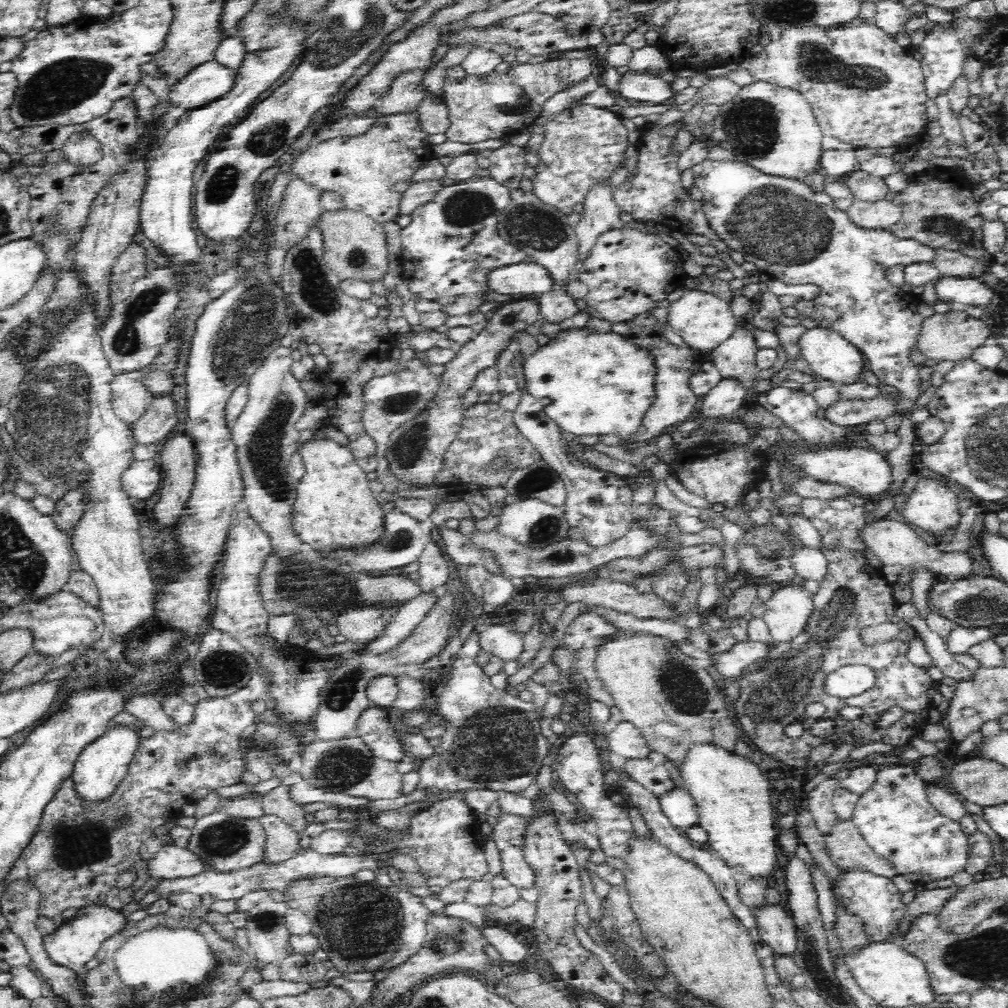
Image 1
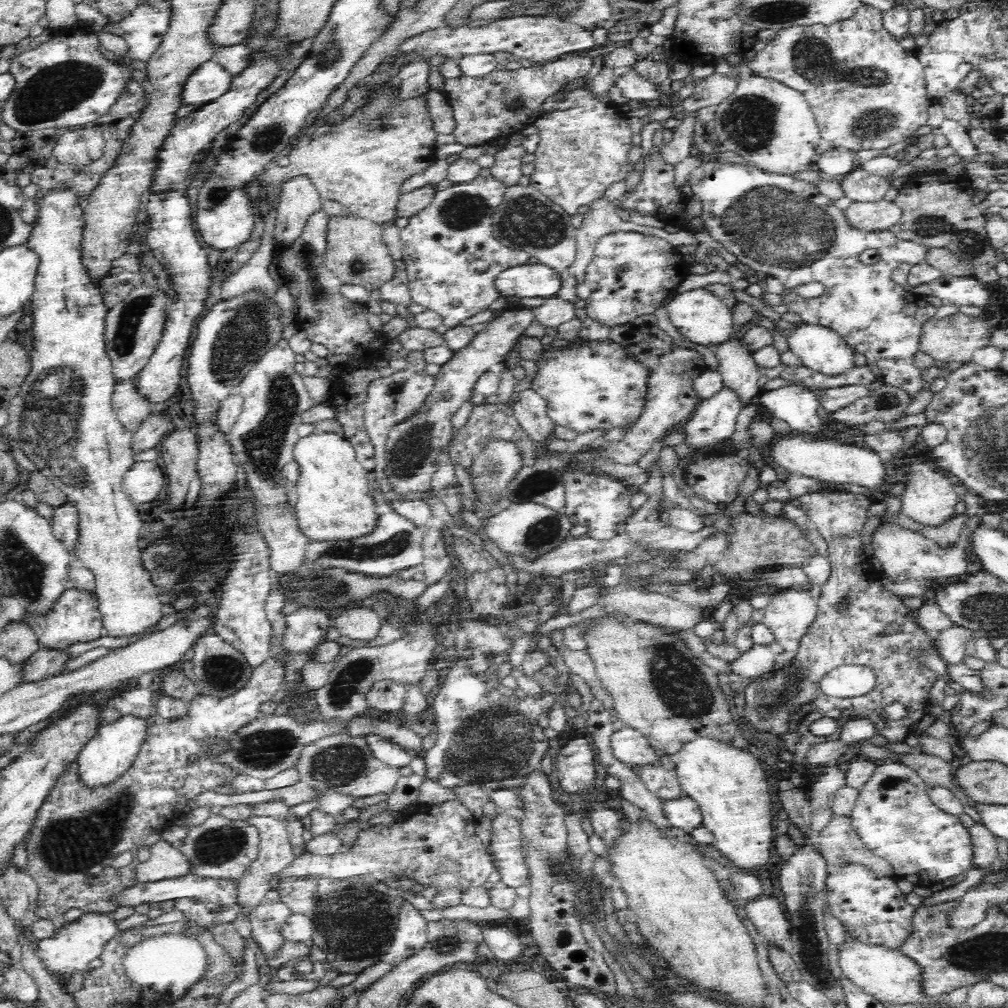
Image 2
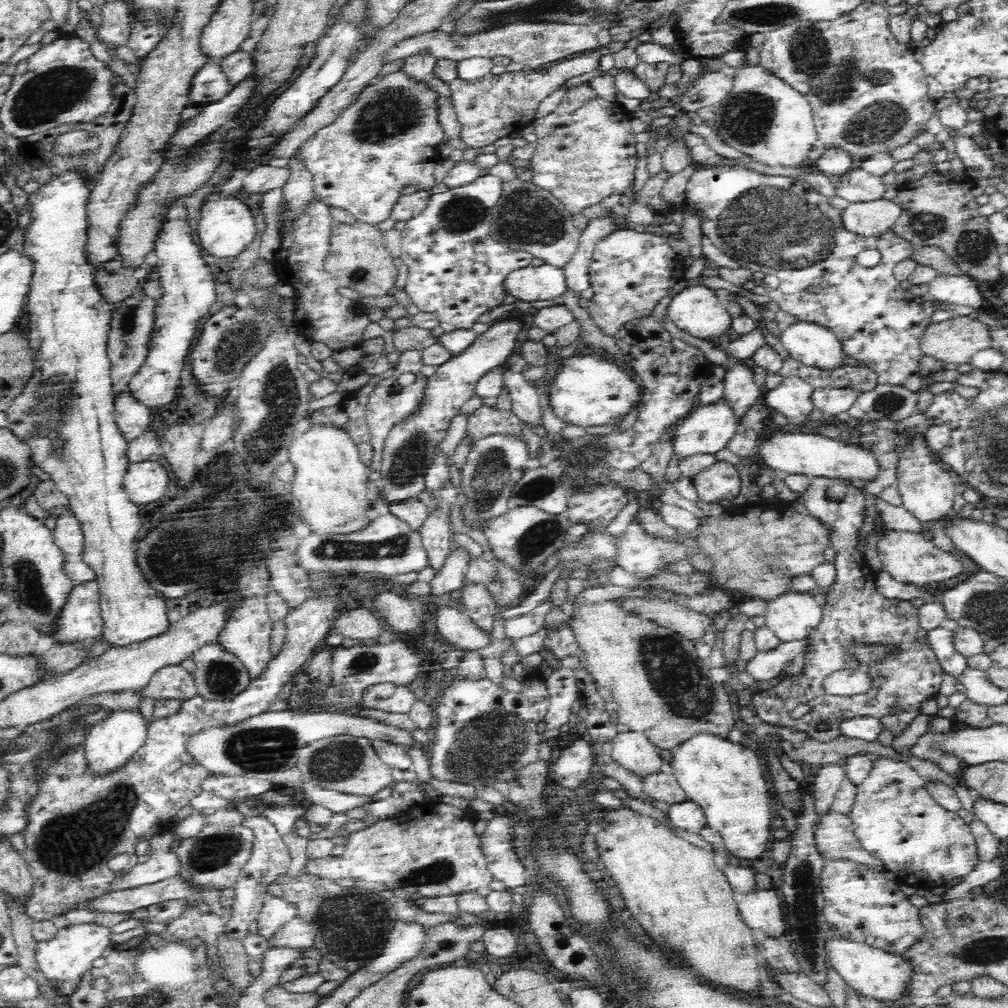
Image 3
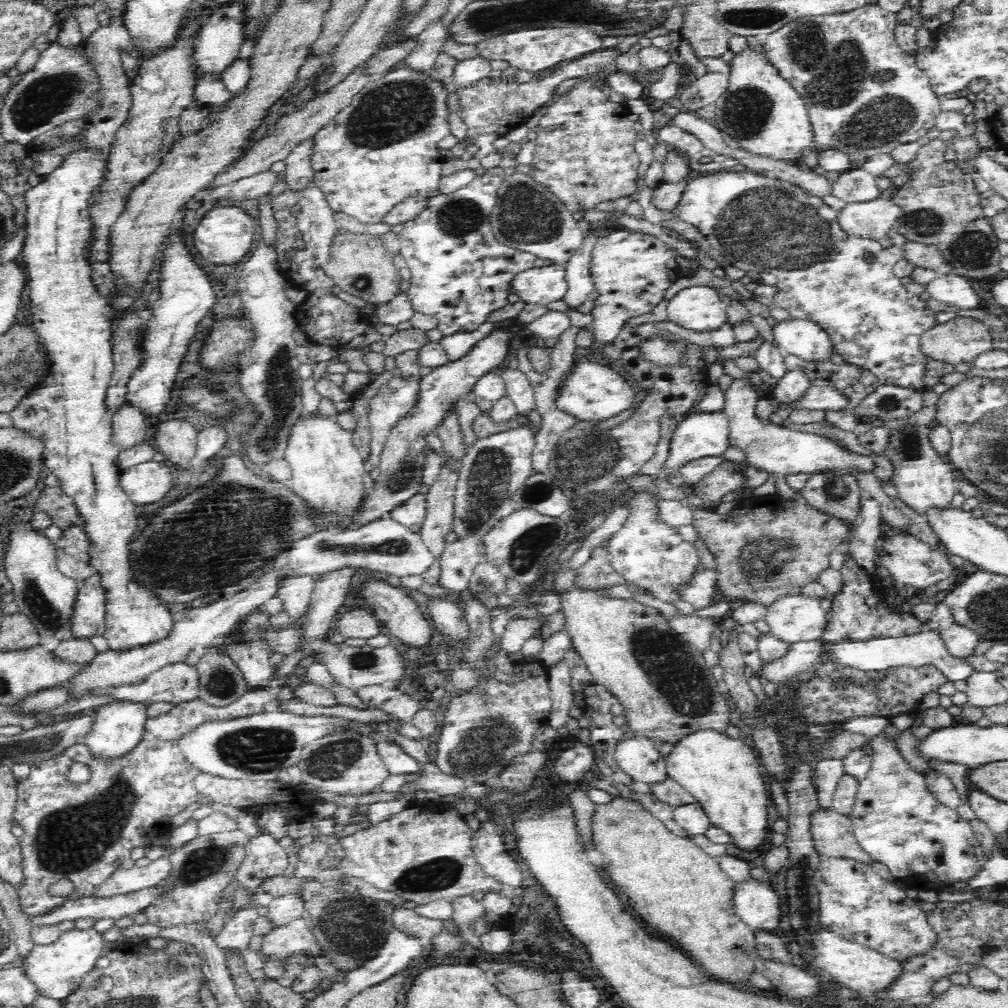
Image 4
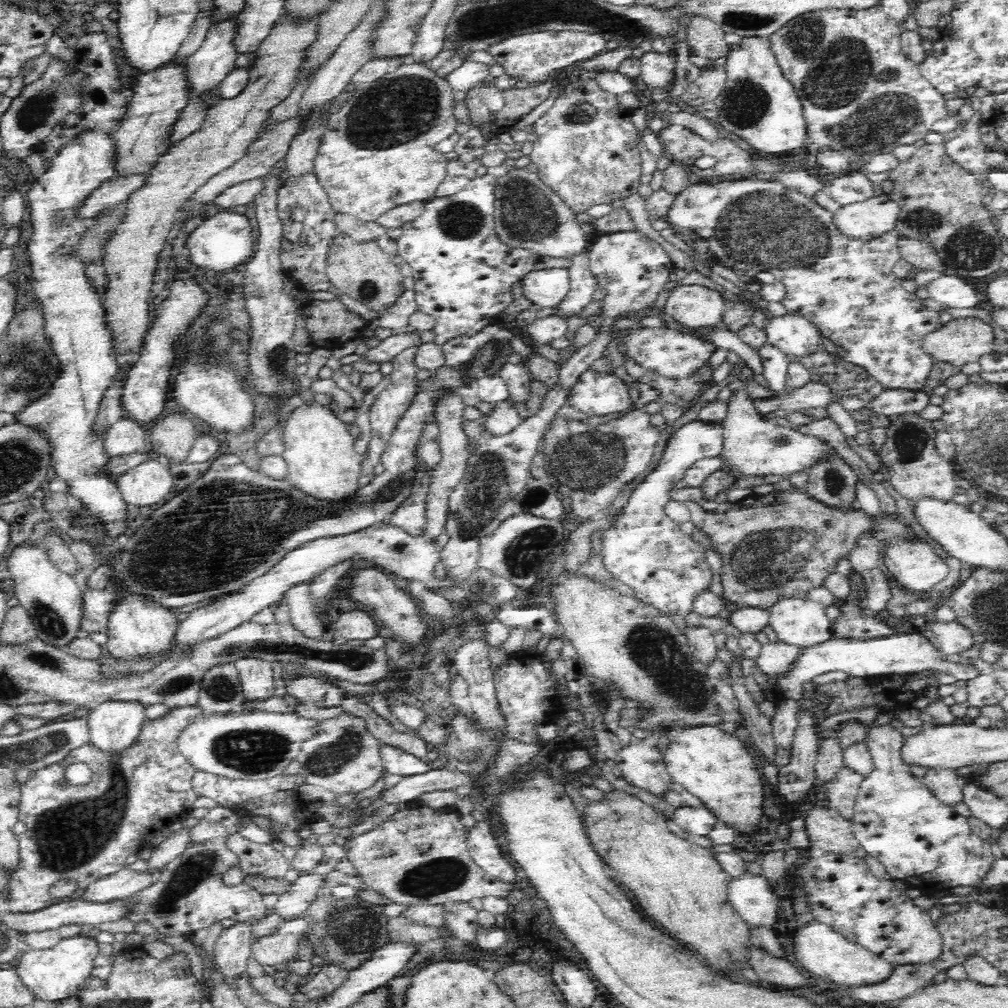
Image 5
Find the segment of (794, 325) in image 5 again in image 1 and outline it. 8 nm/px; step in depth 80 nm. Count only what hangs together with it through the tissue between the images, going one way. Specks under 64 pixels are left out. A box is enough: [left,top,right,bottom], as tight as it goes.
[798,326,864,384]

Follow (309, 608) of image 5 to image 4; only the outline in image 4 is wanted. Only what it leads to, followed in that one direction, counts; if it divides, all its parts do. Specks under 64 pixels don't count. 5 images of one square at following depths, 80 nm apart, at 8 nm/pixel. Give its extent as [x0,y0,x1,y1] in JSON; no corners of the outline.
[277,576,314,622]

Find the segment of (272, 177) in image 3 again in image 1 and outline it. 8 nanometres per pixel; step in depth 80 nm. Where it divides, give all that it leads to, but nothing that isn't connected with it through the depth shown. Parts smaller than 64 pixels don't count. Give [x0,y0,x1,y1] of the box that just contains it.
[288,107,436,224]

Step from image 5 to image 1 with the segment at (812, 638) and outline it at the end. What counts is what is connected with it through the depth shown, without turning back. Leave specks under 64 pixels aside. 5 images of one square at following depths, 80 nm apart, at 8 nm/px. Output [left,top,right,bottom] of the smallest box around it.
[763,586,813,642]

